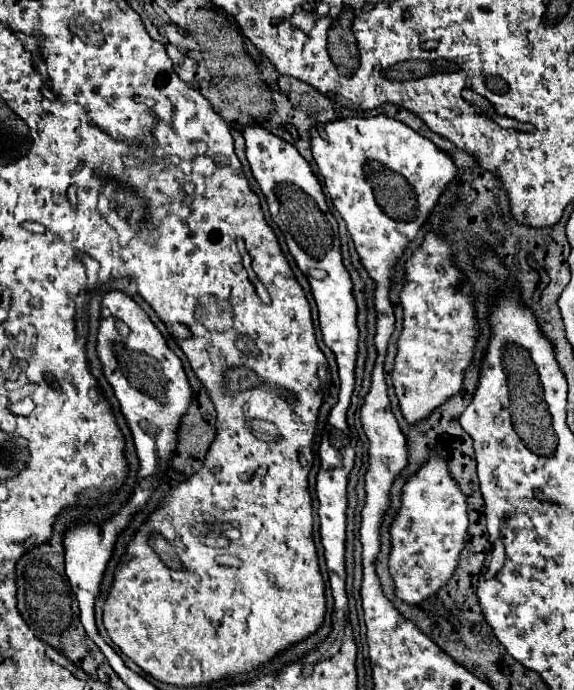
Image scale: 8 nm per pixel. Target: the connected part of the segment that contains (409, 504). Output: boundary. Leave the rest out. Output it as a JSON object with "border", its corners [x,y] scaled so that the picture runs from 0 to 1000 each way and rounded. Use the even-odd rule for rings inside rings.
{"border":[[[749,652],[749,664],[739,670],[739,675],[707,696],[700,704],[700,719],[697,719],[697,736],[686,745],[686,754],[679,759],[679,803],[676,803],[676,826],[686,841],[686,861],[707,875],[732,875],[742,867],[756,864],[791,832],[798,820],[801,800],[808,797],[812,788],[812,774],[815,774],[815,733],[812,733],[812,719],[784,693],[784,681],[777,667],[760,655]]]}

